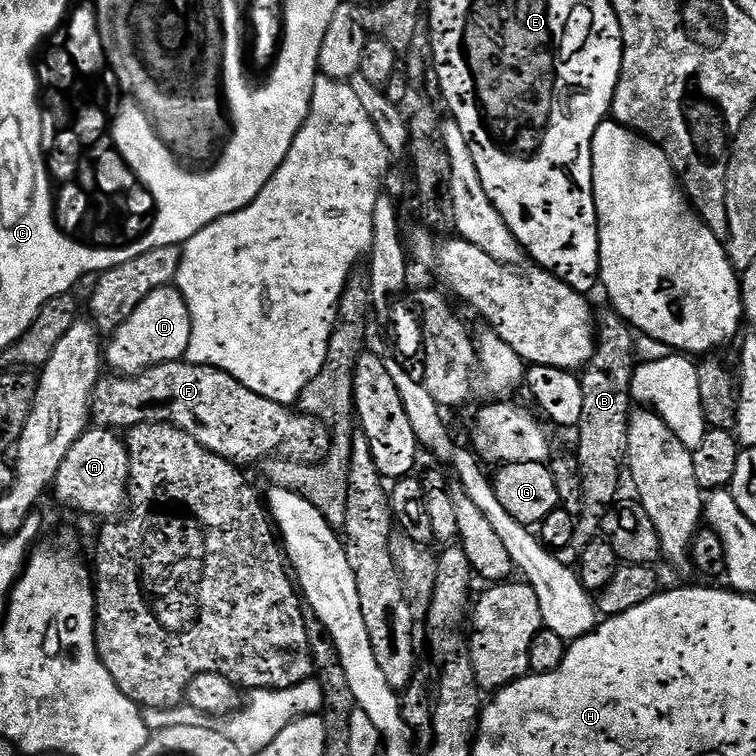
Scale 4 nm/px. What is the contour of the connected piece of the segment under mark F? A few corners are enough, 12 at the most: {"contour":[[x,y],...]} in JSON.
{"contour":[[230,374],[105,375],[95,427],[173,424],[237,466],[318,464],[332,431]]}

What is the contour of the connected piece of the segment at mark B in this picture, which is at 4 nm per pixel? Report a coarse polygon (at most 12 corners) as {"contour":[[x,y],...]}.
{"contour":[[599,313],[582,369],[582,514],[558,552],[579,565],[620,492],[636,336]]}

